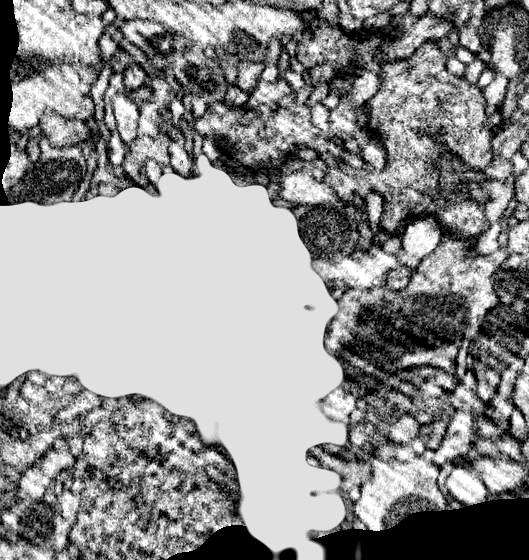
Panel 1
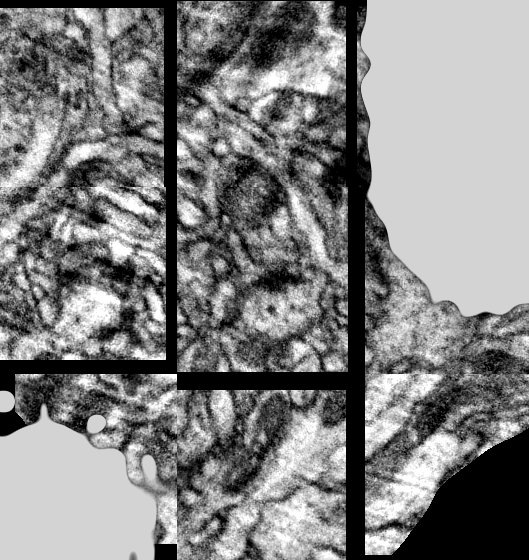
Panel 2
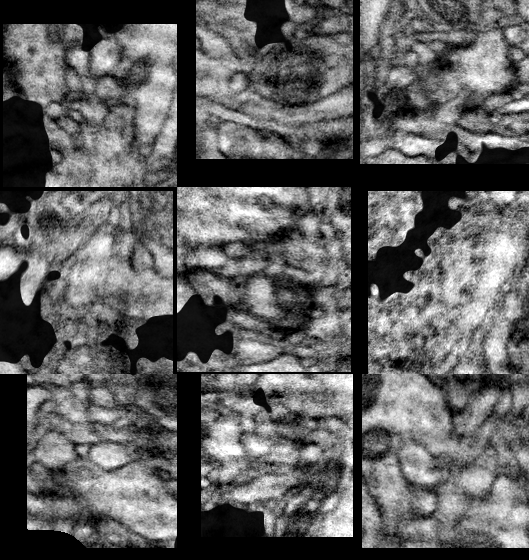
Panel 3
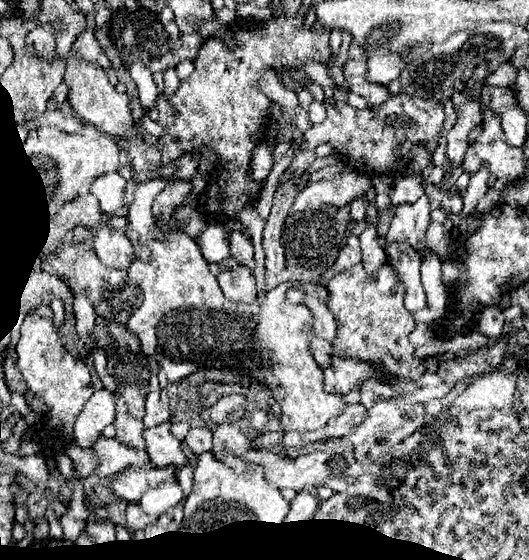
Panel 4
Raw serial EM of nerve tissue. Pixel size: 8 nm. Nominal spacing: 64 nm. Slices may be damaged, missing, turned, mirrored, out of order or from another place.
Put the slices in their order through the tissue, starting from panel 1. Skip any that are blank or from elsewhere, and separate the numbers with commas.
1, 4, 3, 2

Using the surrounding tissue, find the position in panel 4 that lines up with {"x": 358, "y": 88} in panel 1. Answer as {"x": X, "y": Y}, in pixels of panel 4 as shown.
{"x": 273, "y": 83}

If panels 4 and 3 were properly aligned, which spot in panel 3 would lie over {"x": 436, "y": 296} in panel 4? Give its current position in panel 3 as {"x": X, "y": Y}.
{"x": 419, "y": 127}

